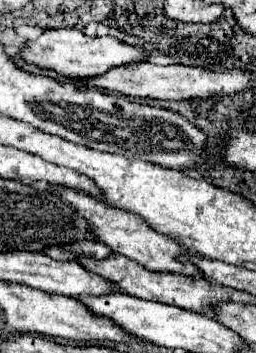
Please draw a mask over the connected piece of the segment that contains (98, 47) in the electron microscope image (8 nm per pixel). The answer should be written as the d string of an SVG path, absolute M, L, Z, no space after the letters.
M49 29L39 39L29 41L25 49L21 49L25 61L53 69L67 77L95 77L107 73L113 67L141 63L149 57L149 51L137 45L123 43L117 37L87 37L83 31L77 29Z

